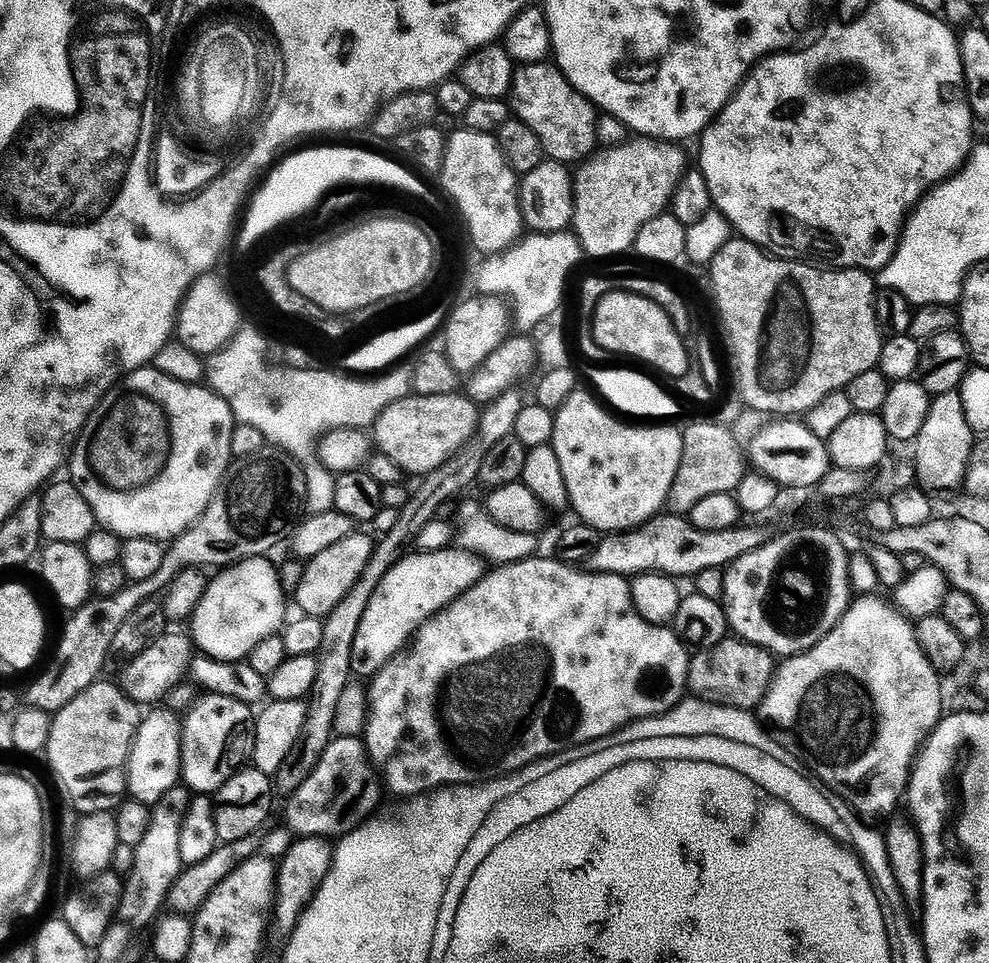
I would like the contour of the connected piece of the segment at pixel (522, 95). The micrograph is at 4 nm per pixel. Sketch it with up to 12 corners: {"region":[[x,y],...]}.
{"region":[[555,63],[517,67],[515,119],[547,159],[597,151],[598,109]]}

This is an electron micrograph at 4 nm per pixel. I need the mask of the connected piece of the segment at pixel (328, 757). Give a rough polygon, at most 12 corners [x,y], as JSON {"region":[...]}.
{"region":[[335,737],[287,801],[301,837],[342,838],[377,811],[359,737]]}

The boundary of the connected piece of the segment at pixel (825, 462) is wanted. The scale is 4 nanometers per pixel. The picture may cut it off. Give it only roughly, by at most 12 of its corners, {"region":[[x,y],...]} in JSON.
{"region":[[780,420],[748,445],[753,467],[812,488],[832,469],[827,443]]}

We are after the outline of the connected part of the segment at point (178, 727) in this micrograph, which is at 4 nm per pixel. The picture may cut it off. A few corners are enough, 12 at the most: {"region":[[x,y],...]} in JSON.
{"region":[[182,720],[140,721],[126,765],[131,799],[155,806],[182,780]]}

